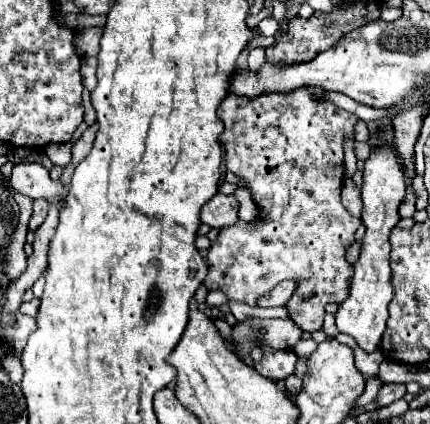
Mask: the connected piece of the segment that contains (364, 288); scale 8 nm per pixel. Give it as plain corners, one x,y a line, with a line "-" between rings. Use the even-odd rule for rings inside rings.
380,145
374,147
370,157
366,159
364,165
364,183
362,183
362,223
366,225
366,235
362,239
362,249
360,257
354,263
354,275
350,277
350,291
348,299
340,303
338,313
336,313
336,325
340,333
352,335
358,345
366,351
372,353
378,349
378,343
382,339
382,333
386,331
386,321
388,321
388,303
394,297
394,287
392,287
392,271
390,271
390,231
398,225
400,215
398,215
398,205
404,197
406,183
404,183
404,173
396,161
396,153
392,151
390,145

